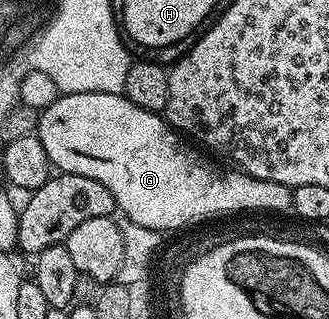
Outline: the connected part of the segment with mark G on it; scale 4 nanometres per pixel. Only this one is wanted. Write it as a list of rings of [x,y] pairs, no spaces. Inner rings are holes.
[[[63,93],[53,101],[44,111],[39,112],[39,130],[37,132],[41,145],[45,145],[45,153],[49,153],[49,161],[52,168],[58,169],[62,174],[77,173],[81,177],[93,177],[93,181],[101,181],[109,193],[113,193],[113,201],[120,212],[124,211],[133,222],[139,227],[144,227],[144,232],[159,233],[155,231],[169,231],[165,233],[179,233],[182,227],[187,227],[190,223],[214,220],[216,217],[230,217],[234,211],[253,211],[249,213],[267,213],[263,211],[291,211],[292,188],[281,185],[277,181],[265,181],[252,175],[246,175],[244,171],[230,169],[226,171],[223,167],[218,167],[215,163],[210,163],[206,159],[208,156],[202,150],[196,149],[180,132],[176,131],[162,114],[154,111],[146,111],[140,105],[135,105],[133,101],[127,99],[123,93],[114,95],[113,93]]]

